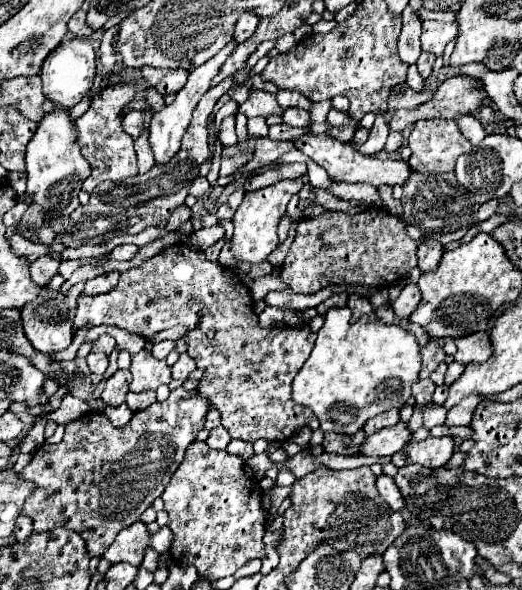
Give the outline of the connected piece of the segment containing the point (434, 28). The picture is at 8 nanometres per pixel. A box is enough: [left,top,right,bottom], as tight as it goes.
[421,21,457,57]

